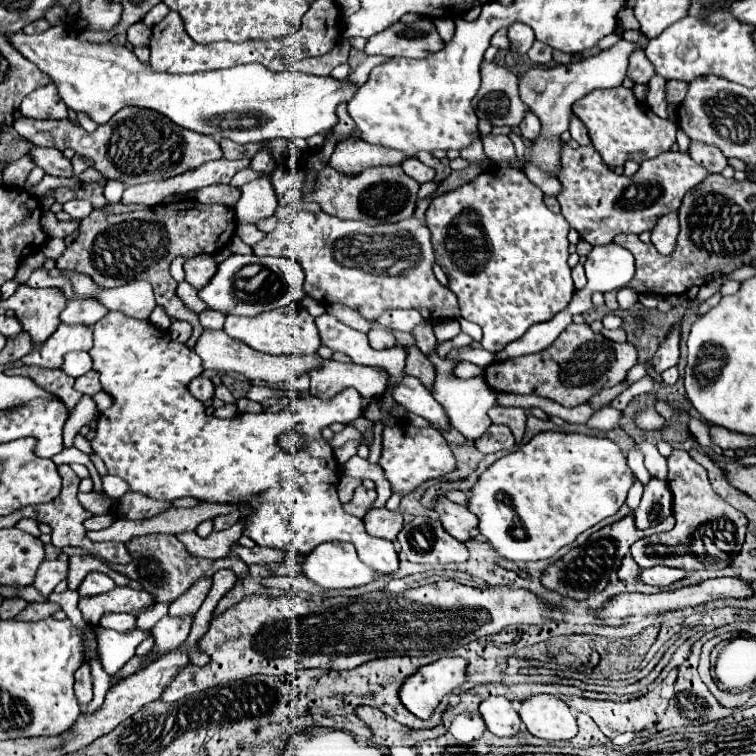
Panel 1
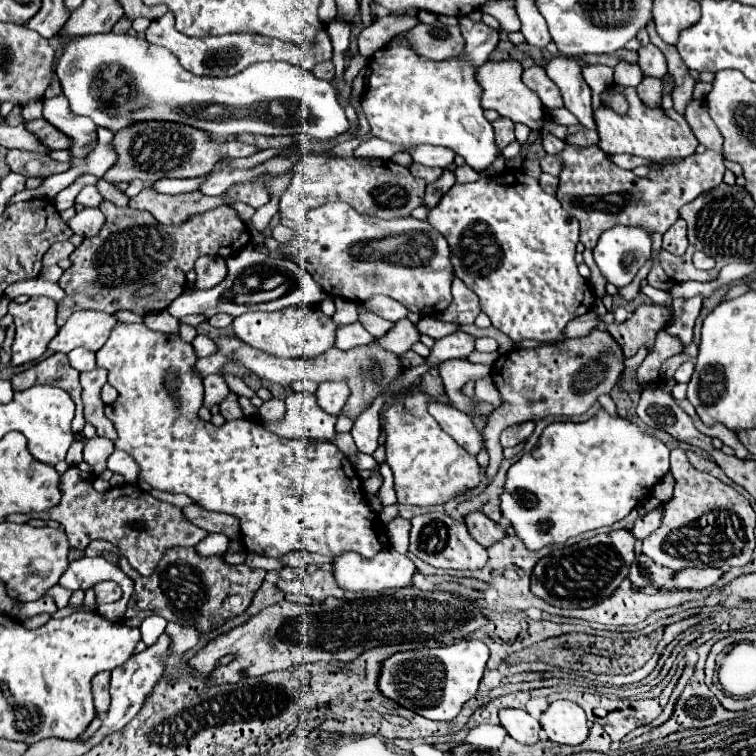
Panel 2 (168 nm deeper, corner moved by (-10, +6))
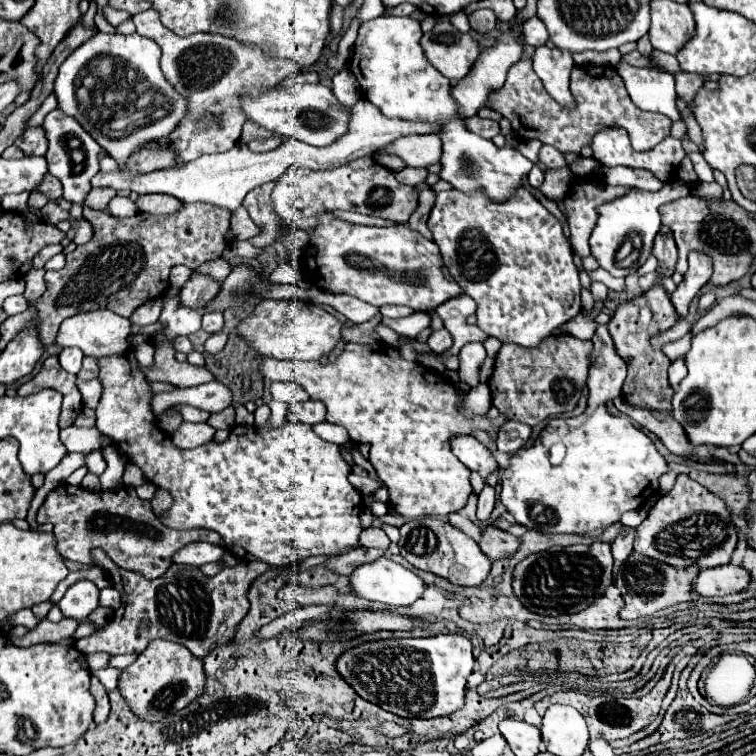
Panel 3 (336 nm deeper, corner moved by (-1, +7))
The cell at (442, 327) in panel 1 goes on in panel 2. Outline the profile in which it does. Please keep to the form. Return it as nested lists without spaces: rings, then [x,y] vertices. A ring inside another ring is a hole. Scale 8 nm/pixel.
[[[432,316],[422,318],[422,320],[418,322],[418,330],[420,330],[422,334],[432,336],[432,338],[444,338],[444,336],[456,332],[458,328],[460,328],[460,326],[454,324],[454,322],[444,322],[444,320],[440,320],[440,318],[432,318]]]

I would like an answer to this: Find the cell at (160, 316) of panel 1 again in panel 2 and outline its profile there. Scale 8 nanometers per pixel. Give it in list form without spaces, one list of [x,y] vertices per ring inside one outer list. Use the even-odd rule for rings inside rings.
[[[250,244],[244,246],[238,254],[228,256],[226,264],[228,264],[228,274],[218,286],[210,290],[198,290],[194,294],[184,292],[180,298],[176,298],[166,308],[168,314],[172,314],[178,320],[188,314],[204,314],[210,318],[218,312],[240,316],[242,312],[250,312],[250,310],[274,312],[274,310],[282,310],[294,304],[312,304],[312,302],[320,302],[326,298],[324,290],[316,286],[312,276],[302,266],[298,266],[292,260],[274,256],[274,254],[262,254]]]

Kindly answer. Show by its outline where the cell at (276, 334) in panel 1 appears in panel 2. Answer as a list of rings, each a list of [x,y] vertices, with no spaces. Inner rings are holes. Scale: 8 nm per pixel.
[[[318,304],[290,306],[280,312],[246,312],[234,318],[234,332],[246,344],[282,358],[312,358],[334,346],[336,324]]]

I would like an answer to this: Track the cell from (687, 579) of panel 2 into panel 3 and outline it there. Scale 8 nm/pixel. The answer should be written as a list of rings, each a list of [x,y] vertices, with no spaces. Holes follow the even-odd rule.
[[[721,565],[715,569],[703,569],[695,581],[695,591],[699,595],[731,595],[741,593],[749,587],[751,577],[743,567],[735,565]]]

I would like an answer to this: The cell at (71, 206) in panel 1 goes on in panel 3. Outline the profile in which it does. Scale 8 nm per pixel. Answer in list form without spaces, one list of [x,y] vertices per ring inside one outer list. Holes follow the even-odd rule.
[[[61,109],[51,111],[45,117],[43,129],[47,133],[47,141],[49,141],[49,149],[45,153],[47,165],[49,165],[49,173],[55,175],[61,185],[63,185],[63,197],[71,203],[83,203],[83,199],[87,197],[89,189],[91,189],[91,177],[95,173],[99,173],[99,157],[101,157],[101,149],[97,145],[97,141],[87,135],[81,125],[73,119],[67,117]]]

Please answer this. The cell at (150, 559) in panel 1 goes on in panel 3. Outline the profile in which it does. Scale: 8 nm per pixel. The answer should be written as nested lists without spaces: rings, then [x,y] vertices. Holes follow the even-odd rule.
[[[93,551],[93,559],[109,573],[111,585],[121,593],[123,605],[113,613],[111,623],[103,627],[103,631],[75,641],[75,647],[85,655],[97,651],[109,655],[141,653],[153,639],[167,639],[185,645],[195,657],[203,659],[211,649],[233,641],[239,621],[243,621],[249,611],[247,589],[251,581],[271,569],[267,563],[245,561],[219,571],[215,577],[205,577],[197,567],[173,565],[163,577],[149,581],[139,577],[139,573],[119,569],[103,551]]]

